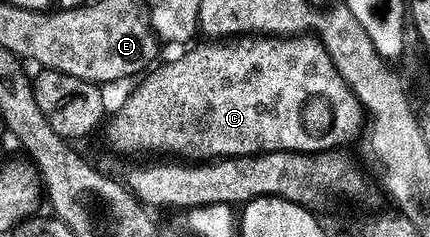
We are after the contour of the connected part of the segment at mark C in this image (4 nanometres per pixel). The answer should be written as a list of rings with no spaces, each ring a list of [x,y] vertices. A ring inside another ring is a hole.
[[[259,35],[257,38],[233,38],[225,42],[204,42],[200,48],[191,47],[187,56],[174,60],[171,64],[163,63],[149,77],[150,81],[123,106],[114,121],[109,121],[105,129],[110,144],[118,152],[175,152],[178,158],[229,158],[232,156],[257,156],[263,152],[305,152],[321,154],[341,149],[341,144],[354,140],[363,135],[364,125],[368,116],[359,102],[356,94],[346,84],[344,78],[337,72],[328,50],[318,38],[279,38],[276,36]],[[194,112],[202,115],[203,124],[194,124]]]

